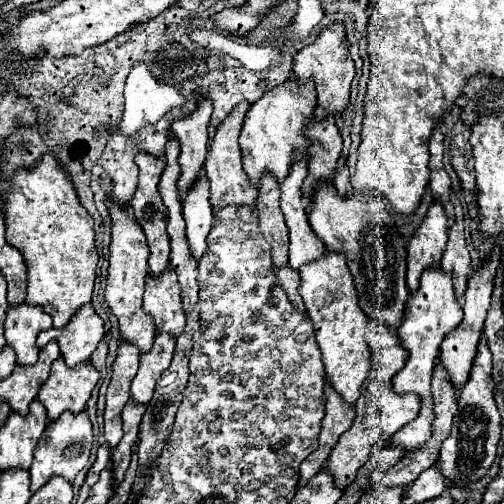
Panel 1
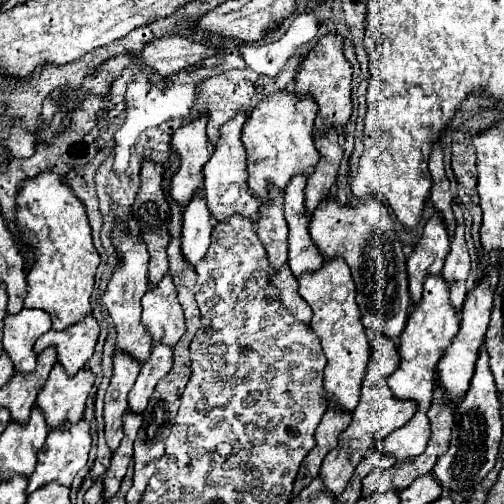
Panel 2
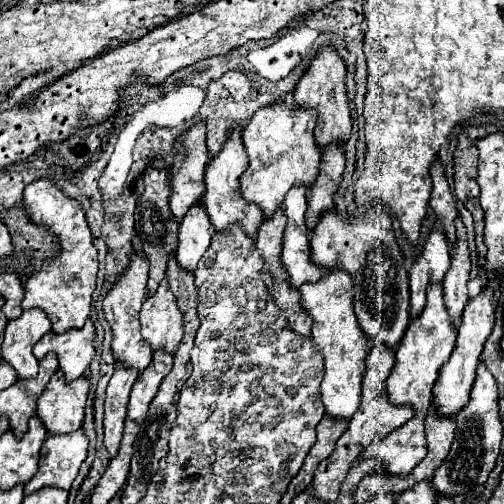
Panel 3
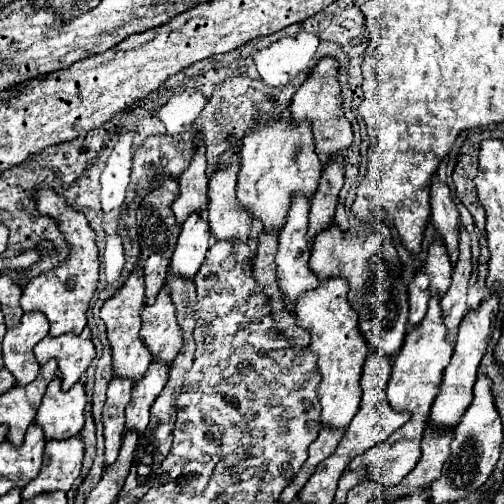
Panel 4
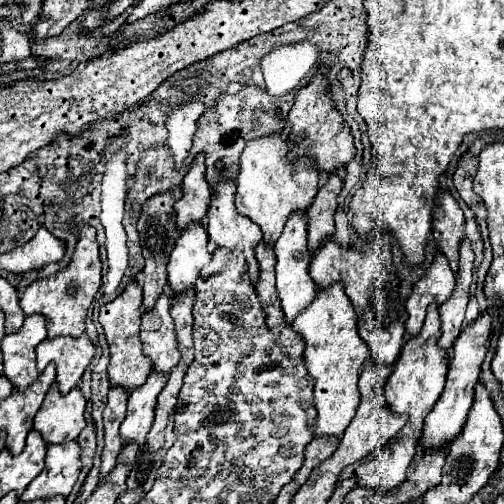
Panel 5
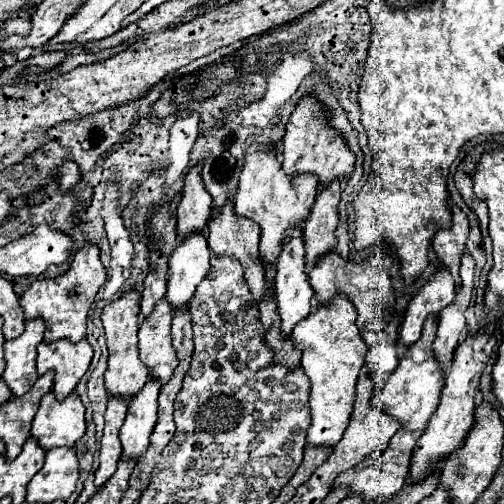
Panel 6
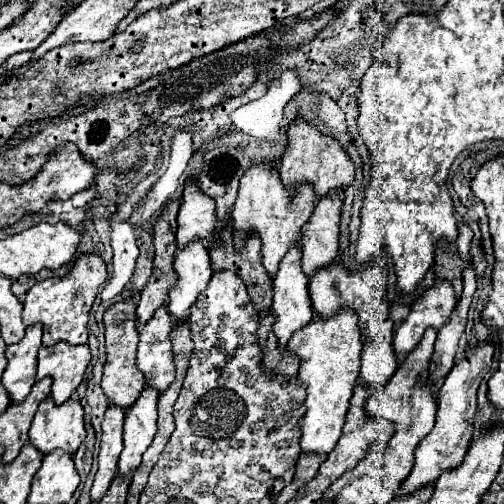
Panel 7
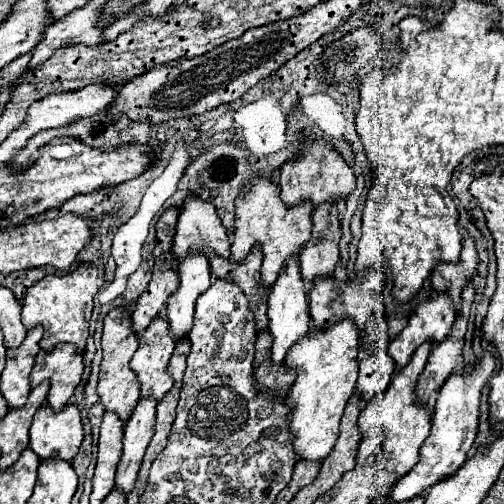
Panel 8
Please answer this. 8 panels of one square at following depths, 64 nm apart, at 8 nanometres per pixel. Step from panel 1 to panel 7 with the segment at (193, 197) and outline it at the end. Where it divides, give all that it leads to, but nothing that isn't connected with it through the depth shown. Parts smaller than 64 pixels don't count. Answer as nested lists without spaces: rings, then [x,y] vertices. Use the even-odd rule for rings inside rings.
[[[200,240],[188,244],[174,256],[174,270],[178,274],[178,284],[168,294],[168,314],[174,324],[184,324],[190,318],[190,306],[196,302],[198,294],[204,292],[208,280],[212,278],[208,250]]]

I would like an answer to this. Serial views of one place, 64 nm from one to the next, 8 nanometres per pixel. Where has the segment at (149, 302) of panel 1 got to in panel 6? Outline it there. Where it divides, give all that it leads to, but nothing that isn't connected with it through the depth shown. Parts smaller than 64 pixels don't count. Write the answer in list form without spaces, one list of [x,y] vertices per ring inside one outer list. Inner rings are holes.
[[[160,300],[160,304],[156,304],[154,312],[148,316],[148,320],[144,320],[138,332],[140,360],[148,366],[150,378],[158,380],[162,386],[168,384],[178,366],[176,352],[170,344],[172,318],[174,314],[168,300]]]

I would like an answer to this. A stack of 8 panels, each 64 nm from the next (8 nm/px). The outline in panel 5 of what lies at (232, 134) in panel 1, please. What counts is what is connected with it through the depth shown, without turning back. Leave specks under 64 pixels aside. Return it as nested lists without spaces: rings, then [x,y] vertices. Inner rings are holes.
[[[218,182],[216,190],[214,190],[214,196],[212,196],[210,210],[208,210],[206,230],[208,230],[210,242],[212,242],[216,248],[228,248],[228,250],[242,250],[242,252],[244,252],[250,282],[256,286],[258,276],[260,276],[260,268],[258,268],[258,260],[256,260],[256,256],[254,256],[254,250],[256,250],[256,246],[260,244],[260,240],[262,240],[262,232],[260,232],[260,226],[258,226],[258,224],[254,224],[252,220],[248,220],[246,216],[240,216],[240,214],[236,212],[236,208],[234,208],[234,194],[236,194],[234,182]]]

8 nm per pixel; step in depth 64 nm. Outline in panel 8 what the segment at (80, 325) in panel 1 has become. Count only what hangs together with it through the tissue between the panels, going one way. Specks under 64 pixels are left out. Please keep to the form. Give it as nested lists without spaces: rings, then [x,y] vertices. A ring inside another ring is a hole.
[[[58,344],[52,352],[40,350],[30,374],[30,386],[36,388],[40,382],[50,380],[48,406],[54,412],[60,412],[74,394],[82,378],[82,370],[82,354],[70,344]]]

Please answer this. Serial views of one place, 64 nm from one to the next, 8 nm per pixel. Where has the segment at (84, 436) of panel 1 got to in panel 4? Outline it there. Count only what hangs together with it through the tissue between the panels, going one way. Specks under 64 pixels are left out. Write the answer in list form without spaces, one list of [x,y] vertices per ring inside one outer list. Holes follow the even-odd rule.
[[[78,436],[72,440],[48,440],[44,448],[44,464],[40,474],[22,490],[22,500],[40,494],[68,492],[80,474],[84,444]]]

